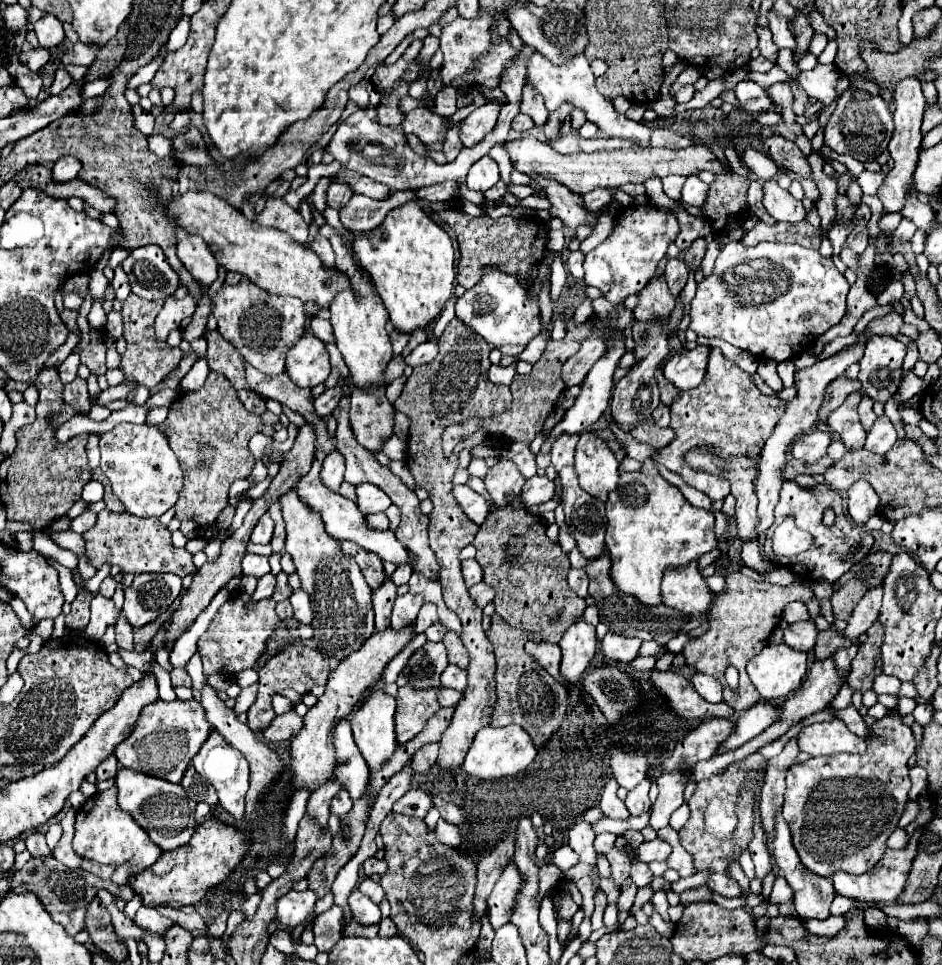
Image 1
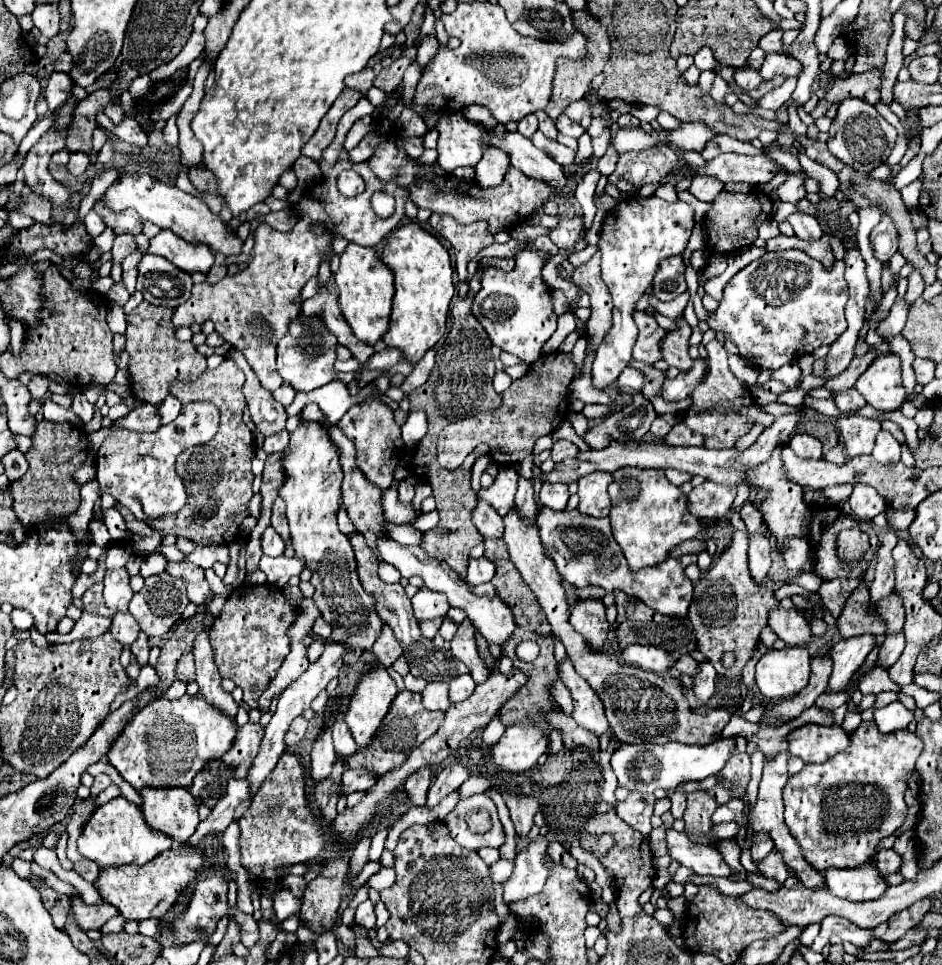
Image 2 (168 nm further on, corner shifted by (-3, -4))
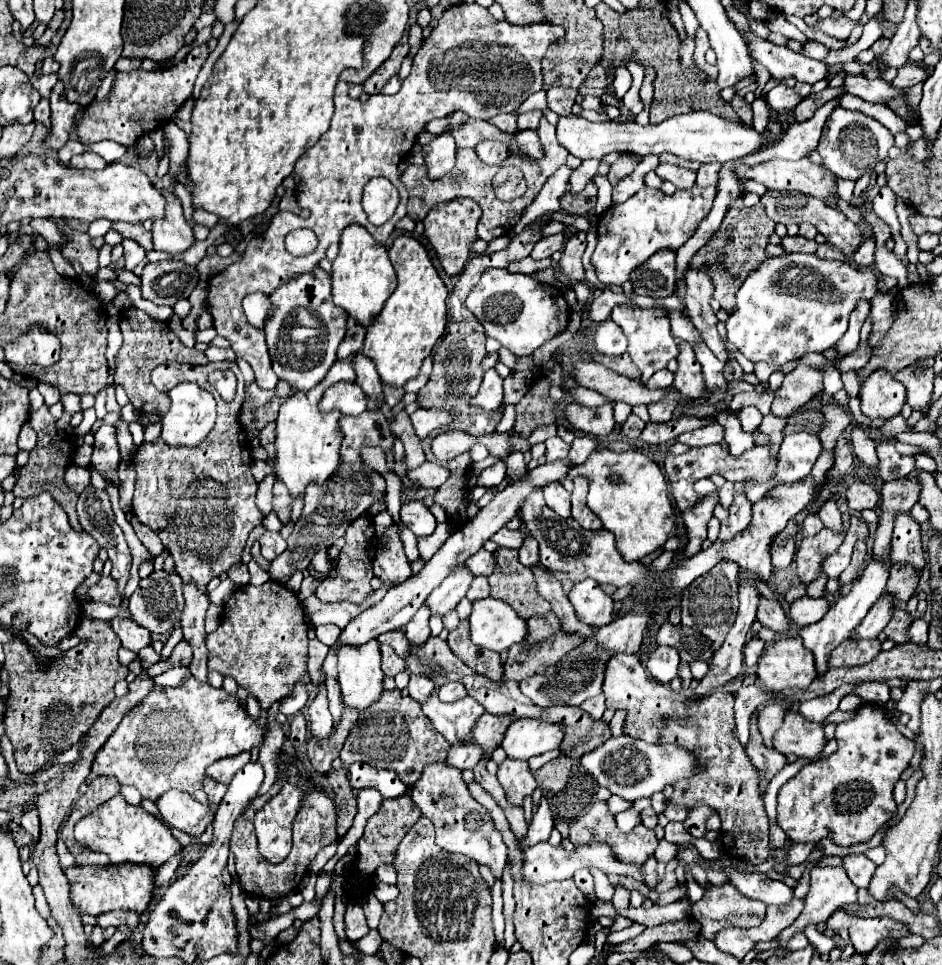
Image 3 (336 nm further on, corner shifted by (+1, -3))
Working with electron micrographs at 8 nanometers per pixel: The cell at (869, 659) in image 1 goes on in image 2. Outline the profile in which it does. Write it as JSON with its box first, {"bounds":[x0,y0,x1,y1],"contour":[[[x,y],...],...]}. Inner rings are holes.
{"bounds":[876,591,904,635],"contour":[[[892,591],[888,597],[880,599],[876,605],[876,611],[886,621],[888,635],[902,629],[902,625],[904,625],[904,601],[900,601],[896,591]]]}

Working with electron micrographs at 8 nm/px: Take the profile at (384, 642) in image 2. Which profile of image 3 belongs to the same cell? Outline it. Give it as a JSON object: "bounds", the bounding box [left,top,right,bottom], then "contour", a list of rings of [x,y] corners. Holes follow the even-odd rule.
{"bounds":[380,644,404,676],"contour":[[[380,644],[380,650],[382,650],[382,670],[386,676],[396,676],[398,672],[404,670],[404,660],[388,644]]]}

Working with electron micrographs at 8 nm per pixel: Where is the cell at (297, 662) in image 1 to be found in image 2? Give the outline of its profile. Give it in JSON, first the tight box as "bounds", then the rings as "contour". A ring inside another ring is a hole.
{"bounds":[222,723,264,779],"contour":[[[248,723],[244,727],[238,727],[238,737],[236,737],[234,747],[222,757],[222,761],[228,761],[228,765],[236,765],[234,779],[246,777],[246,773],[258,753],[262,737],[264,737],[264,727],[260,723],[256,723],[256,725]]]}

